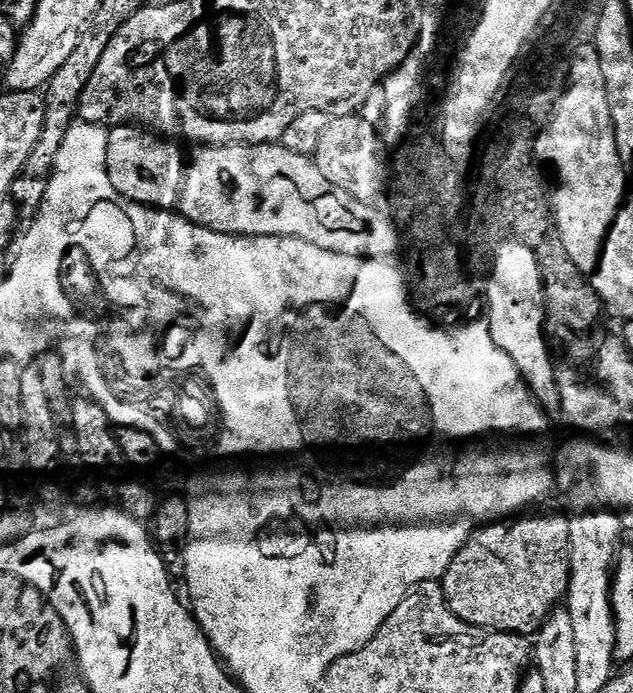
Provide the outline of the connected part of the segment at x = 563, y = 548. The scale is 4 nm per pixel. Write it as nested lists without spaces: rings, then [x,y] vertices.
[[[556,512],[550,513],[549,516],[528,515],[532,514],[521,515],[511,522],[493,522],[477,528],[471,538],[468,539],[463,548],[461,548],[460,553],[452,559],[448,567],[448,573],[442,578],[442,587],[444,589],[444,597],[450,606],[450,610],[458,618],[462,618],[462,622],[466,622],[475,628],[484,628],[487,632],[509,632],[515,636],[528,638],[539,632],[540,628],[548,621],[548,615],[561,607],[562,601],[568,595],[568,587],[571,584],[572,578],[572,539],[570,538],[570,526],[572,525],[572,521],[567,515],[565,515],[565,517],[559,516]]]

